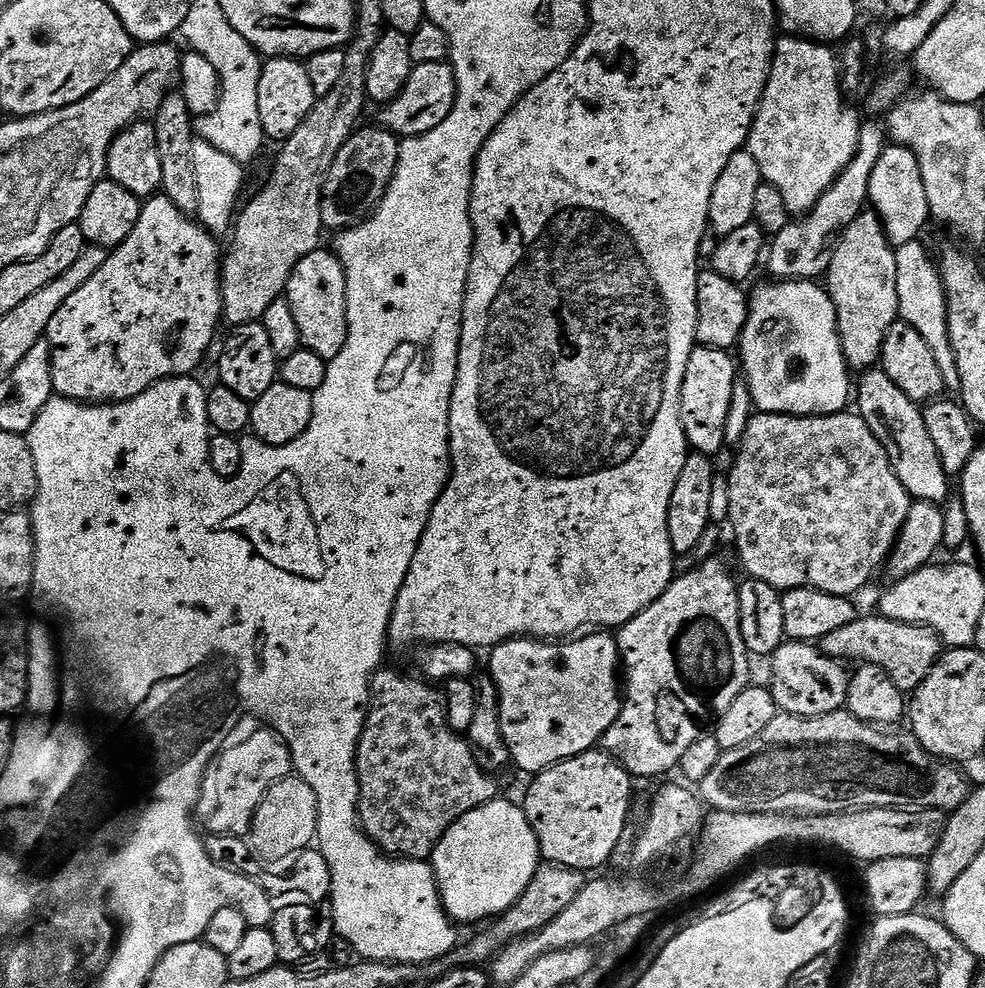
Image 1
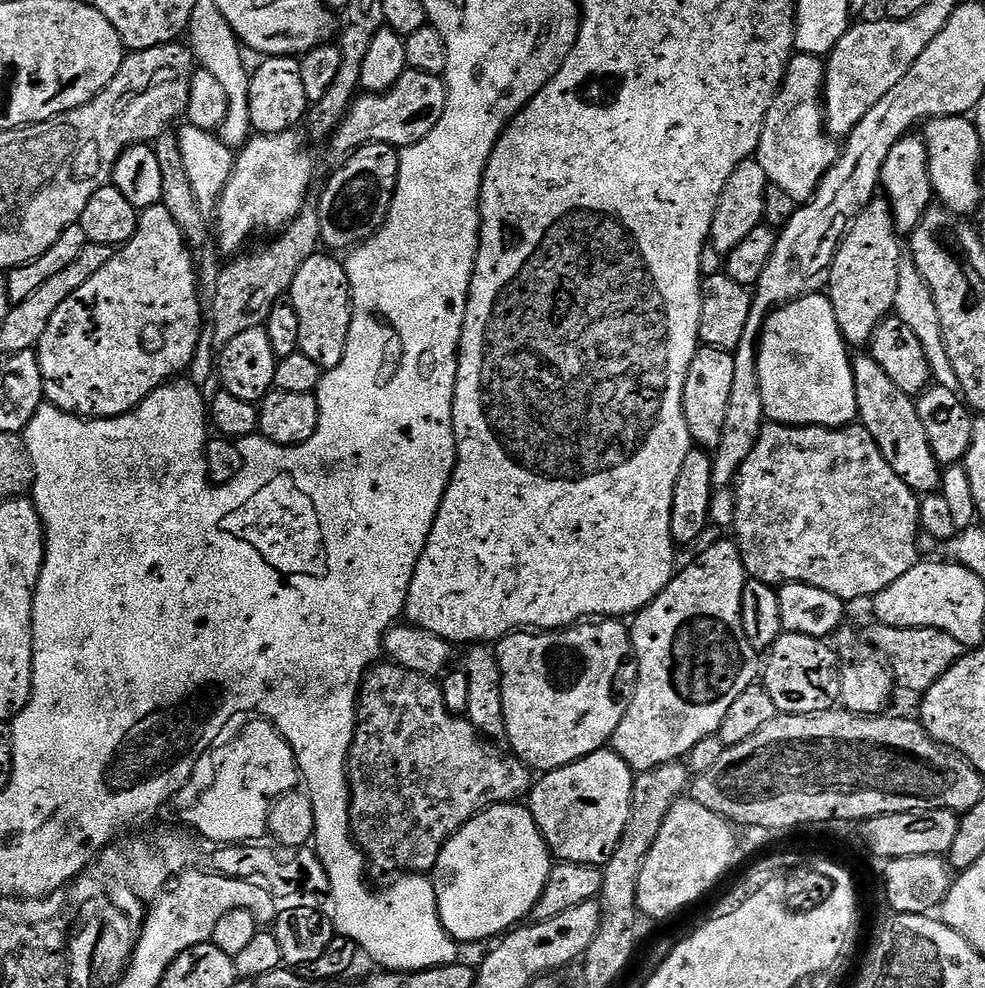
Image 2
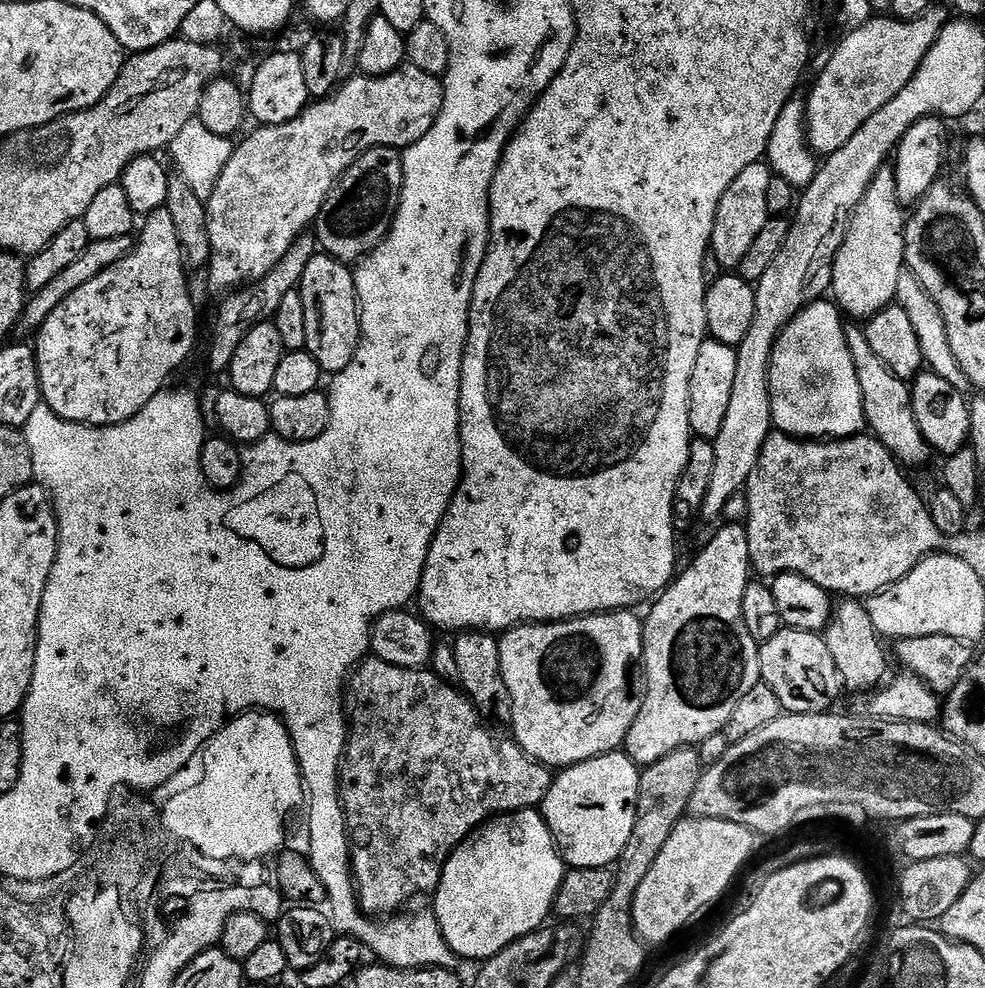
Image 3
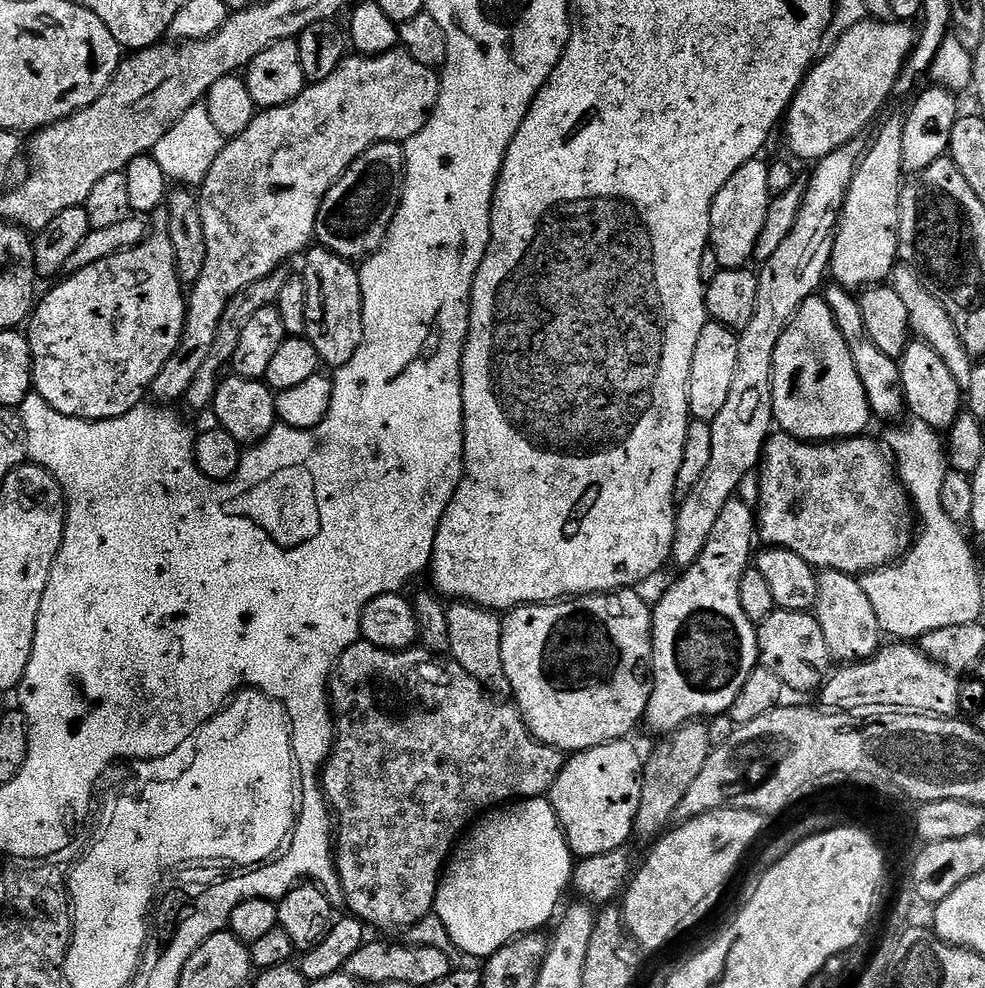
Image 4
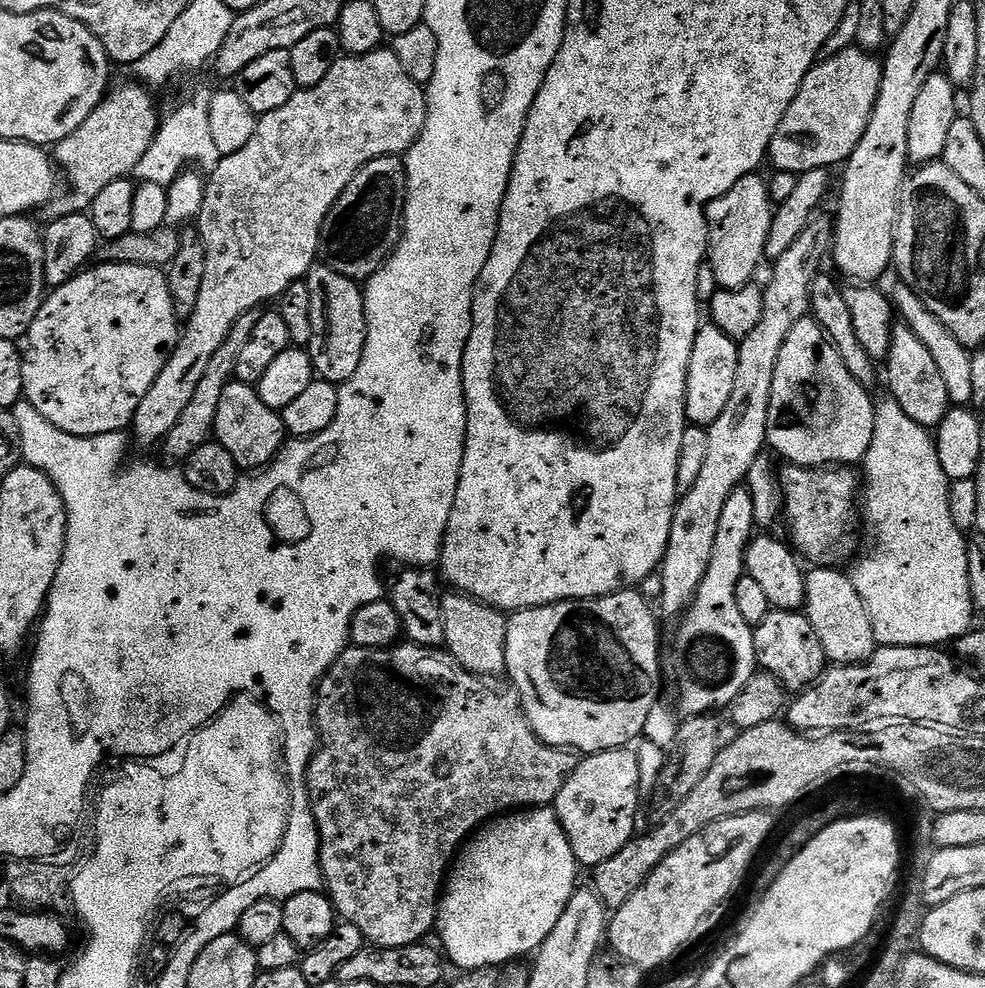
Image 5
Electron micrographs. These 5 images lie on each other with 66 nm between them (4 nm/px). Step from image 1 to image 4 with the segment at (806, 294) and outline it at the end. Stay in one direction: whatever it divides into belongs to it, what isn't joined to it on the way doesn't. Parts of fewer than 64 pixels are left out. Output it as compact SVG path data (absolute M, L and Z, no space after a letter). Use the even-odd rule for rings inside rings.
M819 295L809 298L801 308L796 311L794 318L786 326L786 330L782 334L782 338L778 338L778 346L774 346L774 370L772 371L772 419L775 427L779 429L783 435L797 442L843 442L849 438L859 437L868 428L868 420L873 419L872 407L868 404L866 398L866 390L862 390L862 382L858 378L858 372L852 362L852 355L844 340L841 338L840 332L837 330L836 324L833 322L832 312L826 301Z

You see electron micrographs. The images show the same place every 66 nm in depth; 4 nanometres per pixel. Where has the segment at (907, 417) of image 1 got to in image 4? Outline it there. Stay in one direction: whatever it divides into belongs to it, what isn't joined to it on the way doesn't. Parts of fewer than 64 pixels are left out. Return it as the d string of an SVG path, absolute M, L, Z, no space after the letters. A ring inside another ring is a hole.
M835 282L829 283L823 289L822 298L827 302L833 322L852 355L852 362L862 382L862 390L866 390L868 404L872 407L873 417L896 420L900 415L905 415L904 392L900 388L900 365L893 357L882 354L882 350L878 350L878 346L870 342L864 330L859 299L849 289Z

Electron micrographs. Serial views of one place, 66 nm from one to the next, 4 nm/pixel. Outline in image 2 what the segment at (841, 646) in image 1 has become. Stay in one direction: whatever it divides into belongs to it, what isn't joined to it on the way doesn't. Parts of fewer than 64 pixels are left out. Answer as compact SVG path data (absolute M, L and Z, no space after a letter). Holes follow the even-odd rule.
M873 623L870 639L876 651L890 665L893 681L900 684L908 692L923 694L927 688L934 686L954 662L958 662L966 649L958 642L958 638L950 638L942 630L933 628L899 628L898 626L886 626Z

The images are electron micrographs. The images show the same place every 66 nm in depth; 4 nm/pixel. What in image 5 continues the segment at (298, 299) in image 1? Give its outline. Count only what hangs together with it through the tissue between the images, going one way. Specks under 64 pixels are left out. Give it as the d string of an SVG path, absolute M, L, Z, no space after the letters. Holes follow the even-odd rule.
M317 262L309 270L310 330L312 337L306 345L319 379L337 386L354 378L354 370L362 362L362 350L366 346L368 323L364 309L364 293L361 285L346 274L332 268L331 263Z

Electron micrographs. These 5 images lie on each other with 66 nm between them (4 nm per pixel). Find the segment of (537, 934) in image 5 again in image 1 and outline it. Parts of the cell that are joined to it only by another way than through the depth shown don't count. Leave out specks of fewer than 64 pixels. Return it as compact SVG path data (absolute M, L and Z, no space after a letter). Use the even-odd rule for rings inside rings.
M504 799L491 800L489 804L470 810L470 814L462 814L462 818L458 818L458 822L454 822L450 830L446 830L446 834L432 851L430 863L432 871L436 873L436 885L440 887L440 901L443 902L449 917L461 925L476 924L479 920L488 922L514 908L528 891L536 871L540 869L542 857L538 838L523 807L519 803L511 804Z

